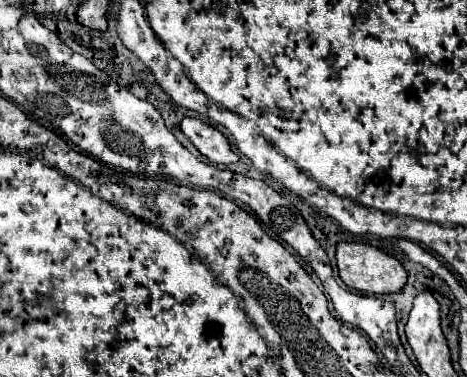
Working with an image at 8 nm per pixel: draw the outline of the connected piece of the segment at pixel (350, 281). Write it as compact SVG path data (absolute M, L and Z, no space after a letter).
M339 243L337 245L337 269L341 281L357 291L365 291L367 295L385 295L385 293L397 293L407 283L407 271L403 265L389 257L387 253L367 245L367 243Z

